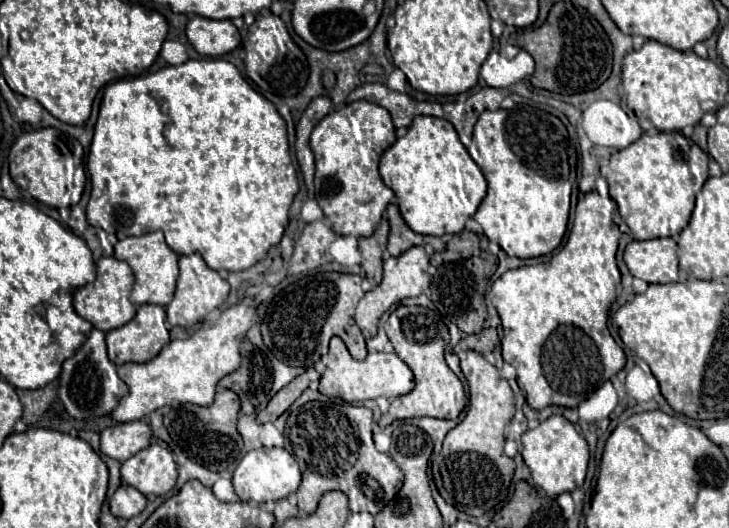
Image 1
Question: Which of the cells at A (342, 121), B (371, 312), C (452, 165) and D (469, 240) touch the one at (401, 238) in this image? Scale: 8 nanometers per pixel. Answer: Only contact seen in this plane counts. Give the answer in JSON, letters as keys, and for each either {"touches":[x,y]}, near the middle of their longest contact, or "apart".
{"A":{"touches":[386,207]},"B":{"touches":[404,251]},"C":{"touches":[410,226]},"D":{"touches":[444,248]}}

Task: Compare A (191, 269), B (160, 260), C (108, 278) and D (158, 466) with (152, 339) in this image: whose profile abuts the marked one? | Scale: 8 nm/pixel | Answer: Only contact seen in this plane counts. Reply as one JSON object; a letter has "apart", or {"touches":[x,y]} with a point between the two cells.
{"A":{"touches":[165,318]},"B":{"touches":[152,303]},"C":{"touches":[124,324]},"D":"apart"}

